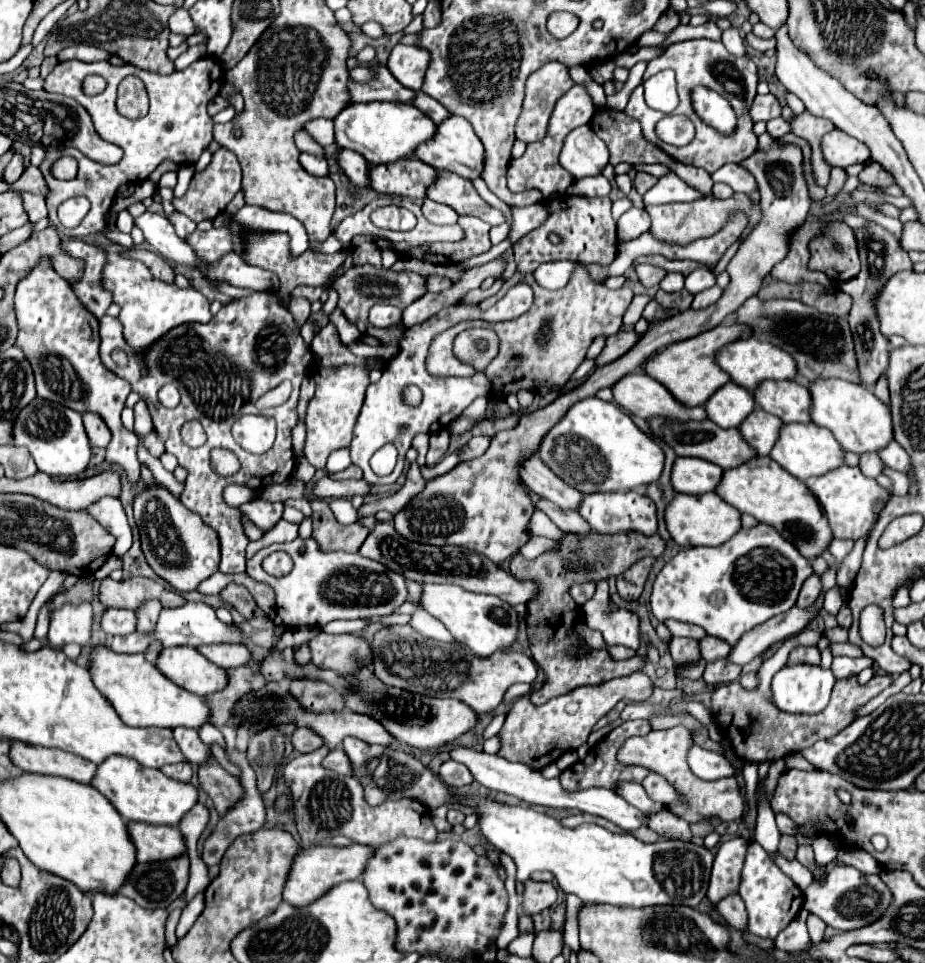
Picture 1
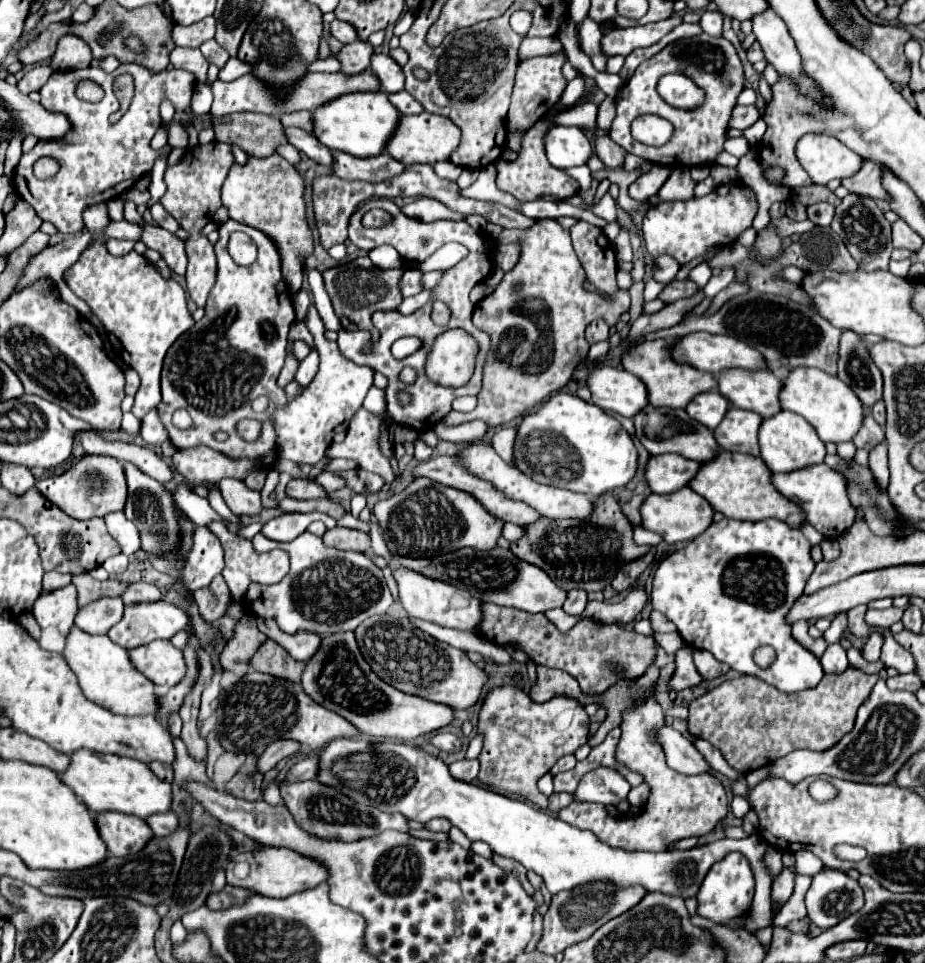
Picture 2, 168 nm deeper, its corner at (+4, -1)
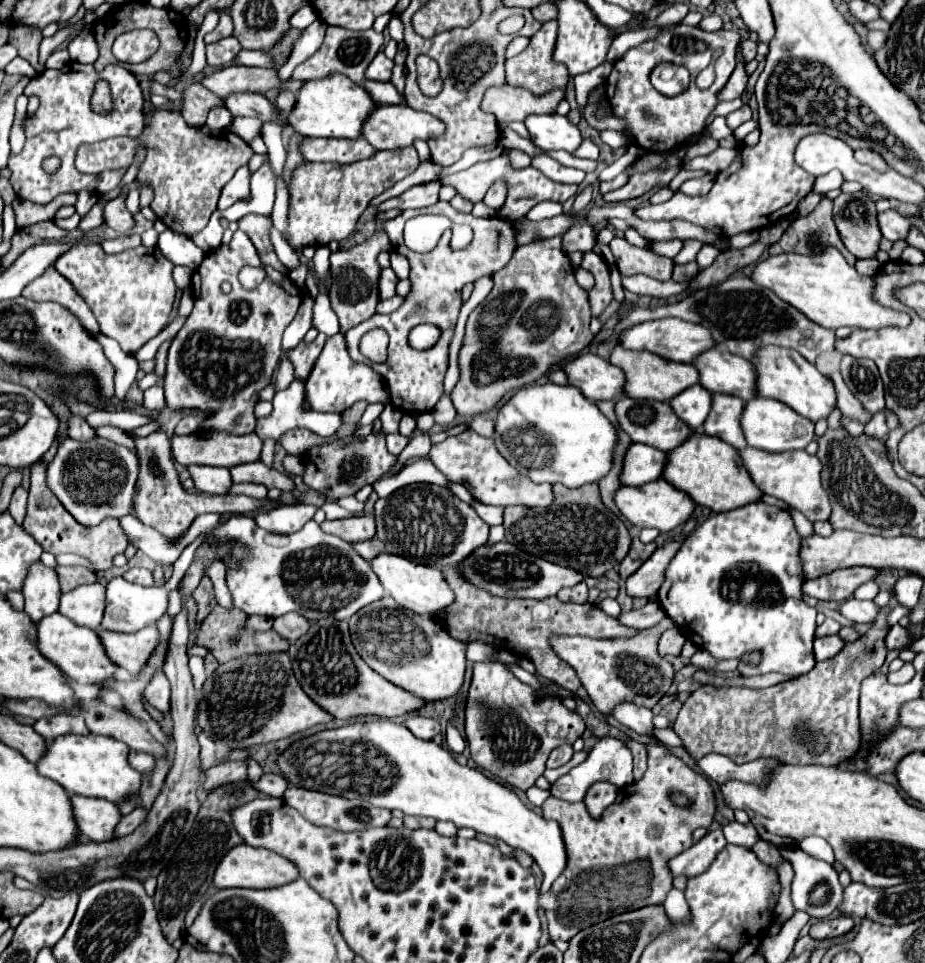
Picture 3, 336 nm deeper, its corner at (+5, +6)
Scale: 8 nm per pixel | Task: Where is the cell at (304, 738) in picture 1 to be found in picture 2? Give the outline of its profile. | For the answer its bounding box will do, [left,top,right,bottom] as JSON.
[256,739,300,773]

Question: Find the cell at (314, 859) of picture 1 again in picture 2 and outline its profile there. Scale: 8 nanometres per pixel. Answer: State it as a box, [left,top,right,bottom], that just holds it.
[226,847,326,897]

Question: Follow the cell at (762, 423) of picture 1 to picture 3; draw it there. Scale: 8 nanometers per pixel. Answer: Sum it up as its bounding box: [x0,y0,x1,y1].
[703,394,747,448]

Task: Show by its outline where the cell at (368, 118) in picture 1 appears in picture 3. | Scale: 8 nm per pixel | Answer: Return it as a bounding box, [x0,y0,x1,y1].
[287,74,377,140]

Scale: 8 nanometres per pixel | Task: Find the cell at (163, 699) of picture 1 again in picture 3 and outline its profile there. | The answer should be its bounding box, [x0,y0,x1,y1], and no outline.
[37,612,117,690]

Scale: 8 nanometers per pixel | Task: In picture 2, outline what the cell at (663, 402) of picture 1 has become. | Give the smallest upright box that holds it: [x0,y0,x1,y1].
[586,367,648,417]

